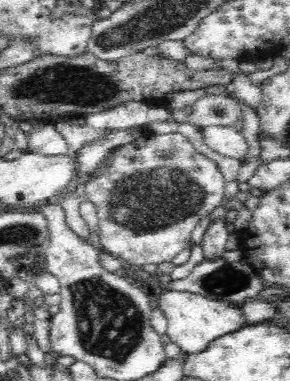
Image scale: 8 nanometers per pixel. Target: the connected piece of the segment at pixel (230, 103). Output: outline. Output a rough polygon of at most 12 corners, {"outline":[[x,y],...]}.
{"outline":[[209,94],[193,103],[190,115],[178,109],[178,122],[232,126],[243,111],[232,96]]}

